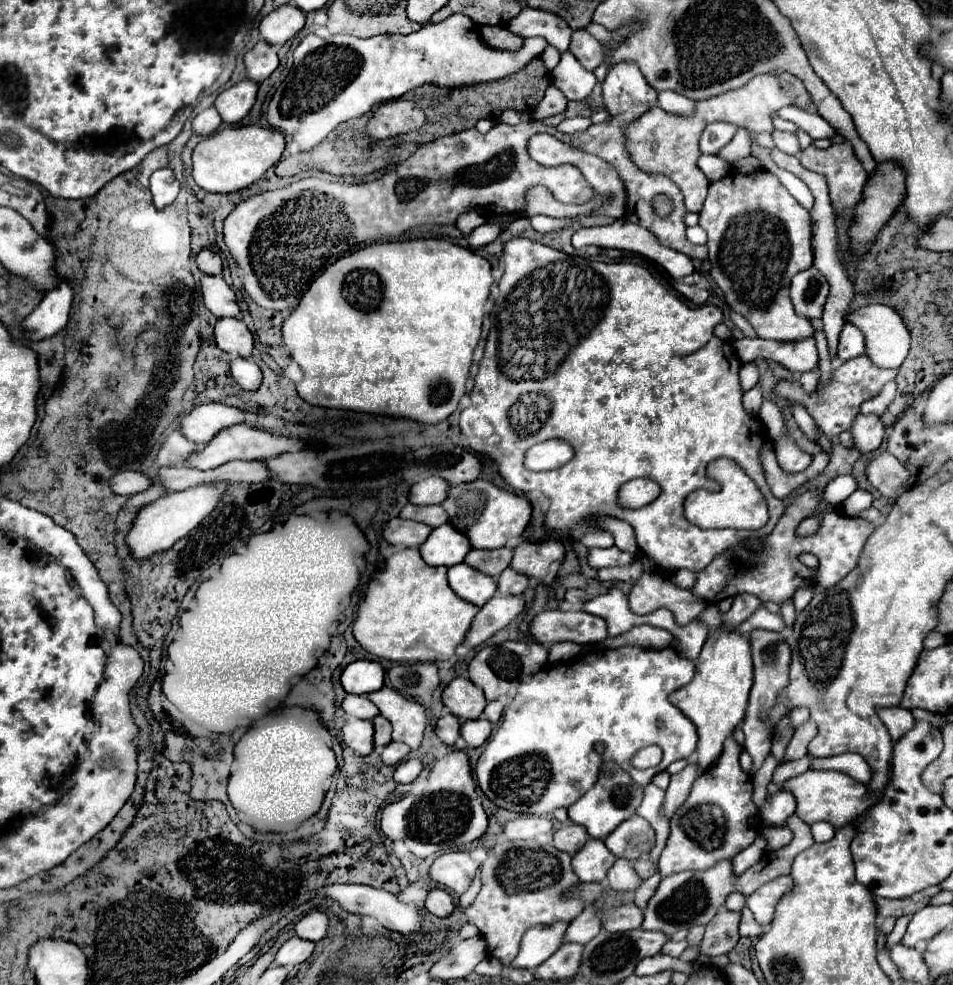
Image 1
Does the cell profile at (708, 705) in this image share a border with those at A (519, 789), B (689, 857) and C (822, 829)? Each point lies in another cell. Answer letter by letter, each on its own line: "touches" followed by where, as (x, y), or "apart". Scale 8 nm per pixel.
A: touches (683, 712)
B: touches (719, 754)
C: apart

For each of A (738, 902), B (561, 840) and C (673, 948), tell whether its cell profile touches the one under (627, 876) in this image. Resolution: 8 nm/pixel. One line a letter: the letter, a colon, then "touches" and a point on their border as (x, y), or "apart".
A: apart
B: apart
C: apart

